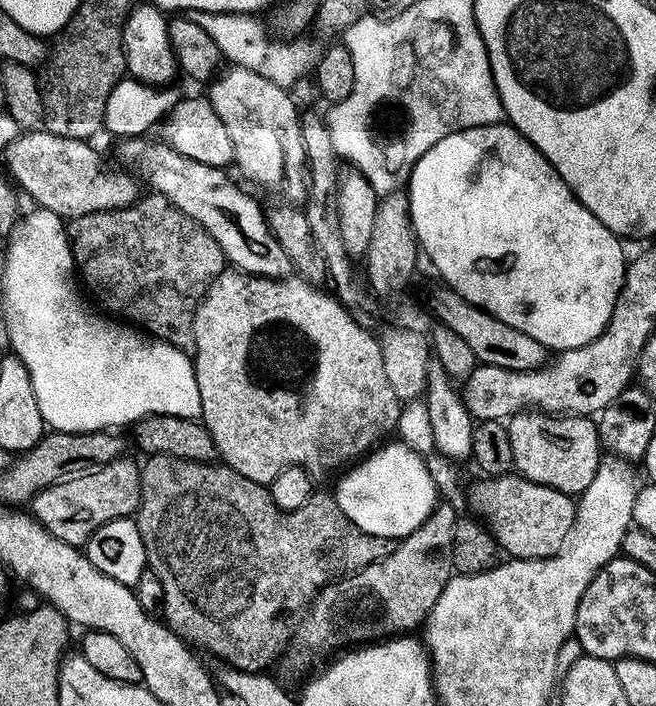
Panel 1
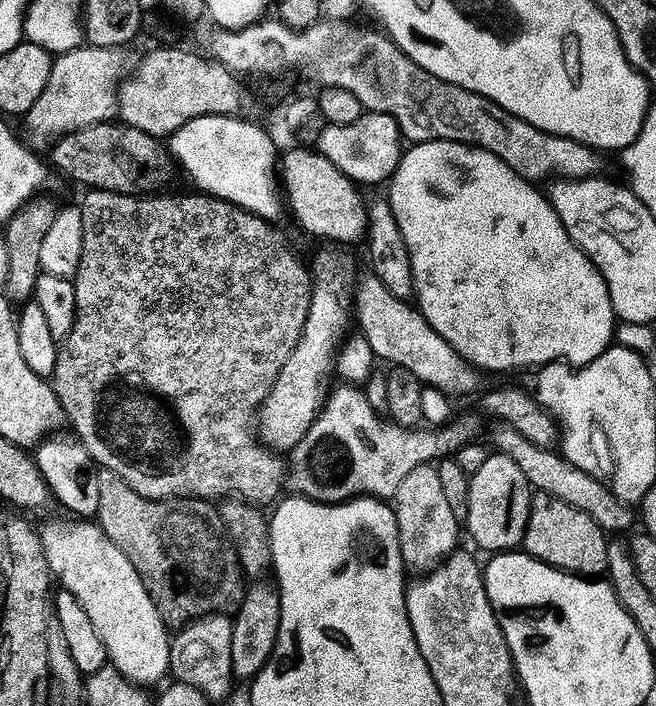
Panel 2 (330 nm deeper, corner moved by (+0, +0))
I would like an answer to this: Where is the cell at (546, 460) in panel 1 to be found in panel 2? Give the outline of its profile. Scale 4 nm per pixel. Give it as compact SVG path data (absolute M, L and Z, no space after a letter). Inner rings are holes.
M536 492L532 497L530 518L526 522L526 534L522 545L523 551L536 560L571 572L585 578L596 578L608 567L609 537L603 528L582 514L582 510L571 508L566 502L548 496L545 492Z

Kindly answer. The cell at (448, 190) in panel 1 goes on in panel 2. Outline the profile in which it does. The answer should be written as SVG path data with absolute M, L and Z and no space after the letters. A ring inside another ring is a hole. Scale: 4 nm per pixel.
M449 140L412 144L400 157L397 168L391 179L387 181L386 188L388 188L386 193L388 205L394 210L394 218L398 220L398 230L402 230L402 238L406 238L406 246L410 250L415 307L419 308L426 322L430 322L430 326L434 326L434 330L438 330L438 334L442 334L442 338L446 338L446 342L450 342L456 353L467 360L473 368L487 373L486 371L516 372L519 368L530 367L531 364L539 366L557 362L579 366L598 358L598 354L605 352L613 343L614 325L618 319L612 310L610 294L602 274L592 264L587 254L571 240L549 197L543 191L540 193L536 189L539 187L533 181L523 180L514 170L510 170L510 166L502 162L502 158L472 144L459 144Z

